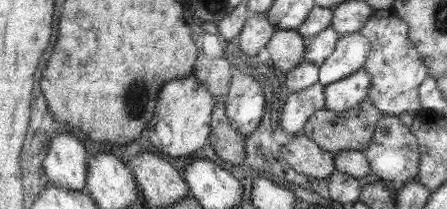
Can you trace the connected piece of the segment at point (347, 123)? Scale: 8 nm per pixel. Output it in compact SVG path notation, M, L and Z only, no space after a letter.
M368 100L360 103L358 107L350 111L332 112L326 108L316 111L311 118L308 118L307 124L303 128L302 134L310 138L322 150L334 154L343 150L357 150L364 152L364 149L370 144L376 121L382 117L383 113L374 107Z

